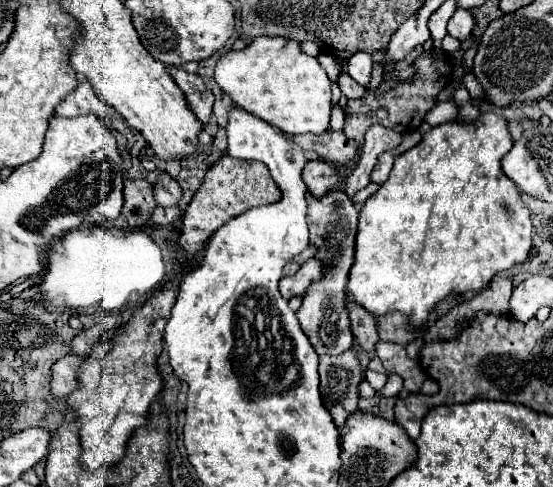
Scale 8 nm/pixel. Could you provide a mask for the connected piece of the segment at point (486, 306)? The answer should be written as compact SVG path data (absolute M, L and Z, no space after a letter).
M496 276L486 290L478 294L478 312L508 314L508 298L512 294L512 278Z

